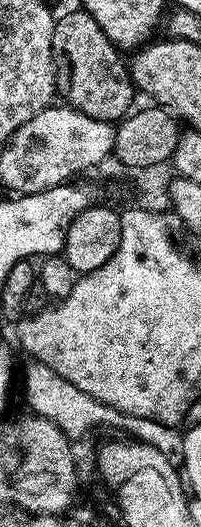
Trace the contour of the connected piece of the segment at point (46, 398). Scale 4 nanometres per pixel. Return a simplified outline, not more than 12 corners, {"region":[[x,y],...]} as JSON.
{"region":[[42,362],[20,373],[33,414],[71,443],[96,427],[122,429],[176,469],[182,431],[88,397]]}

